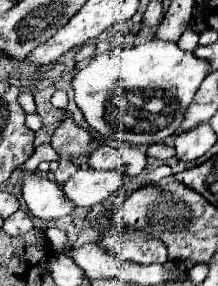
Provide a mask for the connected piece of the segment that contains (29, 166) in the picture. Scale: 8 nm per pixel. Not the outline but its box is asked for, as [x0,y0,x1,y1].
[22,145,58,173]

